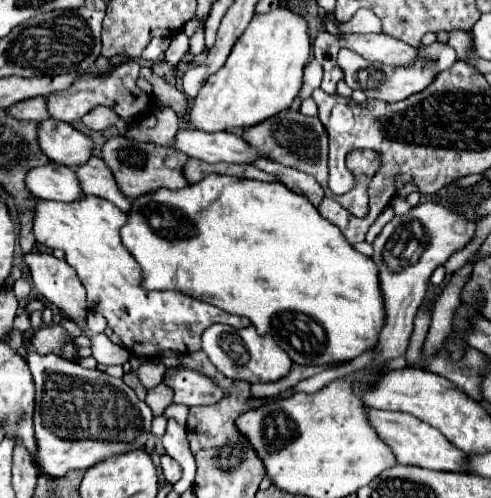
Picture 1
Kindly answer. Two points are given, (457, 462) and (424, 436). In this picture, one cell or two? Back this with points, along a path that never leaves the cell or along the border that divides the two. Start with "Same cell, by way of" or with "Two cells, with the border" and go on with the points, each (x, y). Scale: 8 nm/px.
Same cell, by way of (442, 449)

